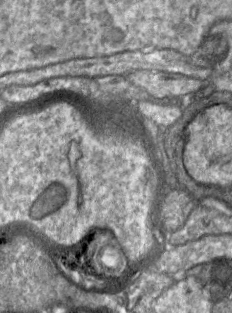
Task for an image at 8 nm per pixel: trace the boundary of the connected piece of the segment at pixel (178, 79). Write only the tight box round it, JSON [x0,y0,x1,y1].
[120,70,204,101]

